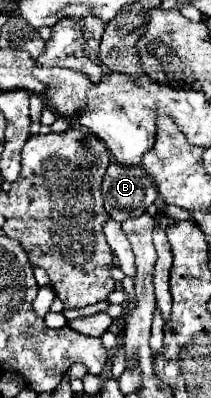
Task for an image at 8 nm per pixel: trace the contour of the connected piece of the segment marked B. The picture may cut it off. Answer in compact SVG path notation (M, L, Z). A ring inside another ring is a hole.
M110 163L108 171L104 175L104 181L102 181L102 197L104 197L104 205L108 211L110 209L136 211L136 209L148 209L156 201L158 191L156 191L154 181L144 173L144 169L140 165L126 167L126 165Z

